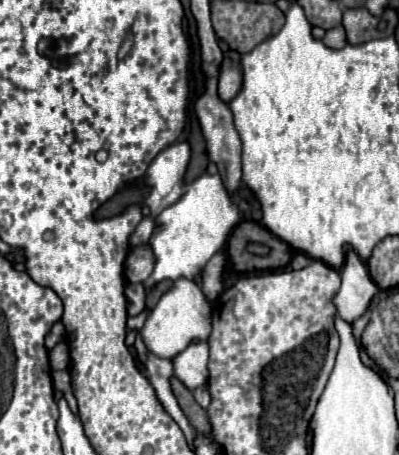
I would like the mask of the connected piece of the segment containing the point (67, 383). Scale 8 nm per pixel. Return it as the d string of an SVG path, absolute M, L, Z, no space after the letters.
M54 371L52 374L52 383L55 390L63 392L71 411L78 416L77 401L71 389L70 373L68 371Z

